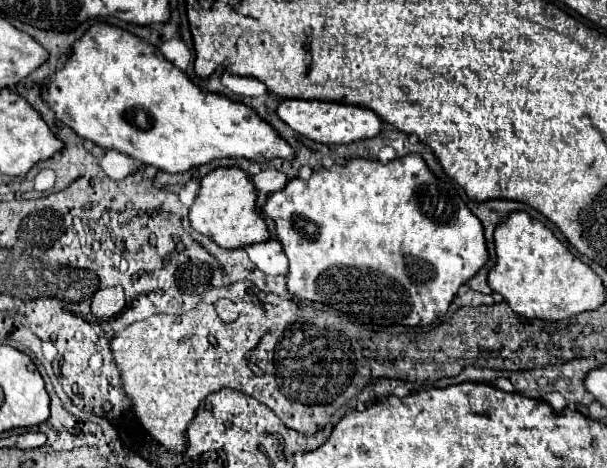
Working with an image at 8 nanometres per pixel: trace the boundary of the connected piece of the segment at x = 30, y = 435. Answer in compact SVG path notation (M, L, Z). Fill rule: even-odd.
M25 432L19 434L19 448L21 450L29 450L29 448L39 448L47 444L47 436L41 432Z

